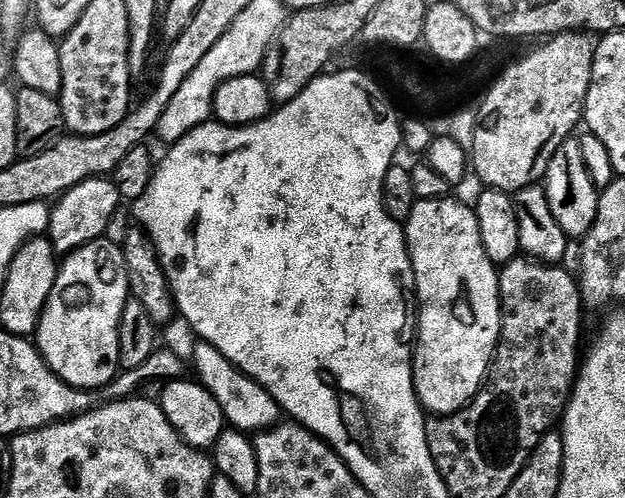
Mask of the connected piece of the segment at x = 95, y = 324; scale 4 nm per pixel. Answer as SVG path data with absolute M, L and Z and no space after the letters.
M101 238L99 240L94 240L84 247L76 249L75 252L67 255L65 259L61 261L58 269L58 277L52 286L52 294L46 303L46 311L42 313L42 317L38 323L38 331L36 333L36 347L38 351L42 353L48 367L50 367L60 379L64 382L68 382L74 388L89 388L91 390L103 388L104 385L109 384L120 371L118 362L118 327L120 326L122 311L130 296L130 287L128 286L128 270L126 269L124 254L122 253L121 247L119 247L117 243L113 244L113 242L108 239L109 238Z

